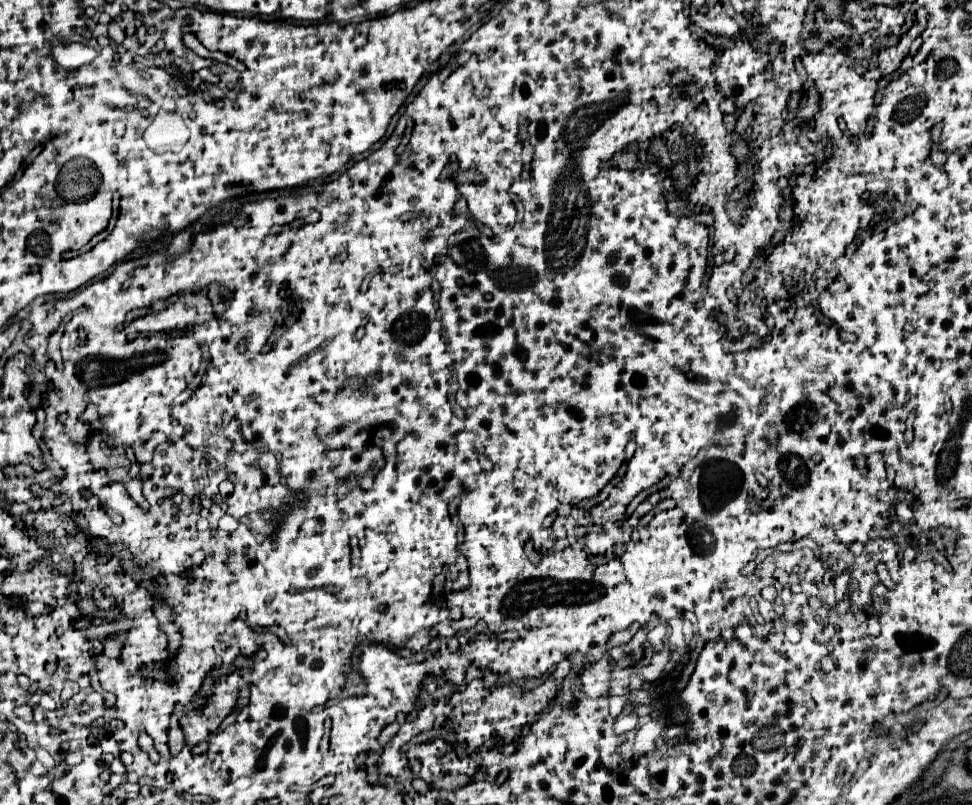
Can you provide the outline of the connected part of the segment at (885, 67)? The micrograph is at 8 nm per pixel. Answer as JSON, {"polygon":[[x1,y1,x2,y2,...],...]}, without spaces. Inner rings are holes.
{"polygon":[[915,24,911,29,902,36,899,44,891,48,883,47,875,55,879,61,879,65,873,68,873,81,888,77,897,70,903,59,909,54,912,41,920,35,919,24]]}

